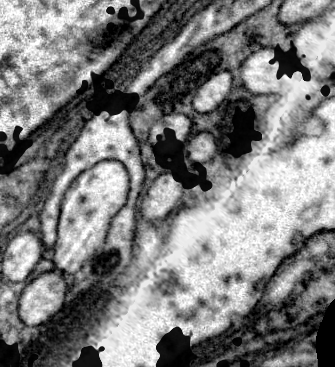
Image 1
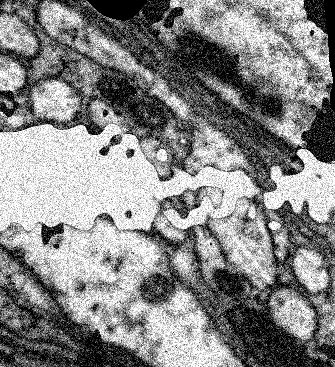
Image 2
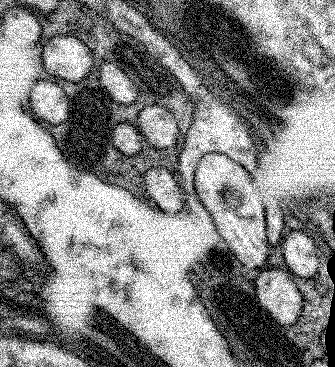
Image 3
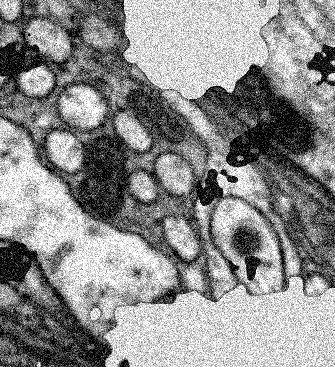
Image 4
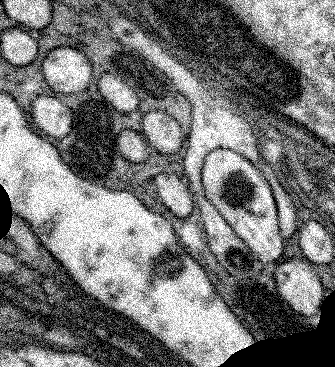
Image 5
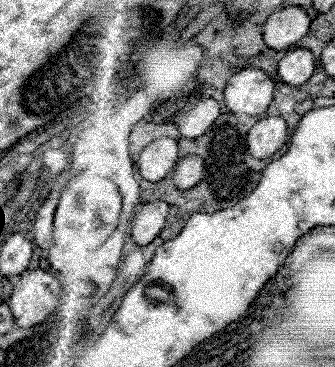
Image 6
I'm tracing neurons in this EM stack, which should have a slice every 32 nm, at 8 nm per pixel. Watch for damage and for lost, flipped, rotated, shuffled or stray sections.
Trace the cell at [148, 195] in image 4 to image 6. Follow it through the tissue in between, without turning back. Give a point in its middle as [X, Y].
[189, 170]

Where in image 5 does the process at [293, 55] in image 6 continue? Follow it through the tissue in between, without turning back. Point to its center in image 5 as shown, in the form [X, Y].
[17, 46]

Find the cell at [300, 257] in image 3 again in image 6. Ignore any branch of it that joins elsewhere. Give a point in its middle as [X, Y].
[13, 257]

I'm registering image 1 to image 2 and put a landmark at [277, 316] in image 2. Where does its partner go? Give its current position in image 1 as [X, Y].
[57, 301]

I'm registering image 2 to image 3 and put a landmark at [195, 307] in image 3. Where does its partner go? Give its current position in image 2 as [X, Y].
[212, 334]

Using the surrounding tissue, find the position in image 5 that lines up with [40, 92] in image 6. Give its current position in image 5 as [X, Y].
[282, 82]

